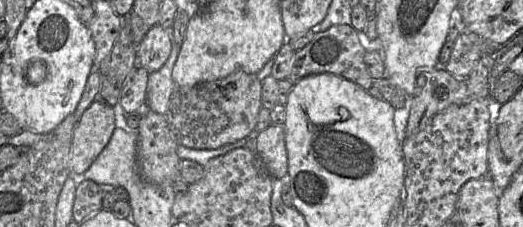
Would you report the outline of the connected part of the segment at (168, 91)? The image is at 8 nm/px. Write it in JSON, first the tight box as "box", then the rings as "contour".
{"box":[145,41,181,114],"contour":[[[172,41],[172,50],[166,62],[160,69],[149,74],[145,105],[156,113],[166,114],[170,97],[177,87],[172,79],[172,70],[180,47],[181,45]]]}

